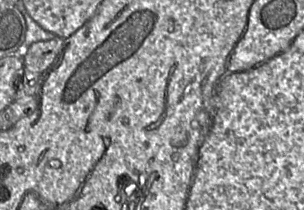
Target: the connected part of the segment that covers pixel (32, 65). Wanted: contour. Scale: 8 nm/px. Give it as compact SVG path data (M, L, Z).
M56 36L47 41L39 41L30 45L19 54L24 63L24 68L32 73L43 73L48 69L63 47L62 38Z

